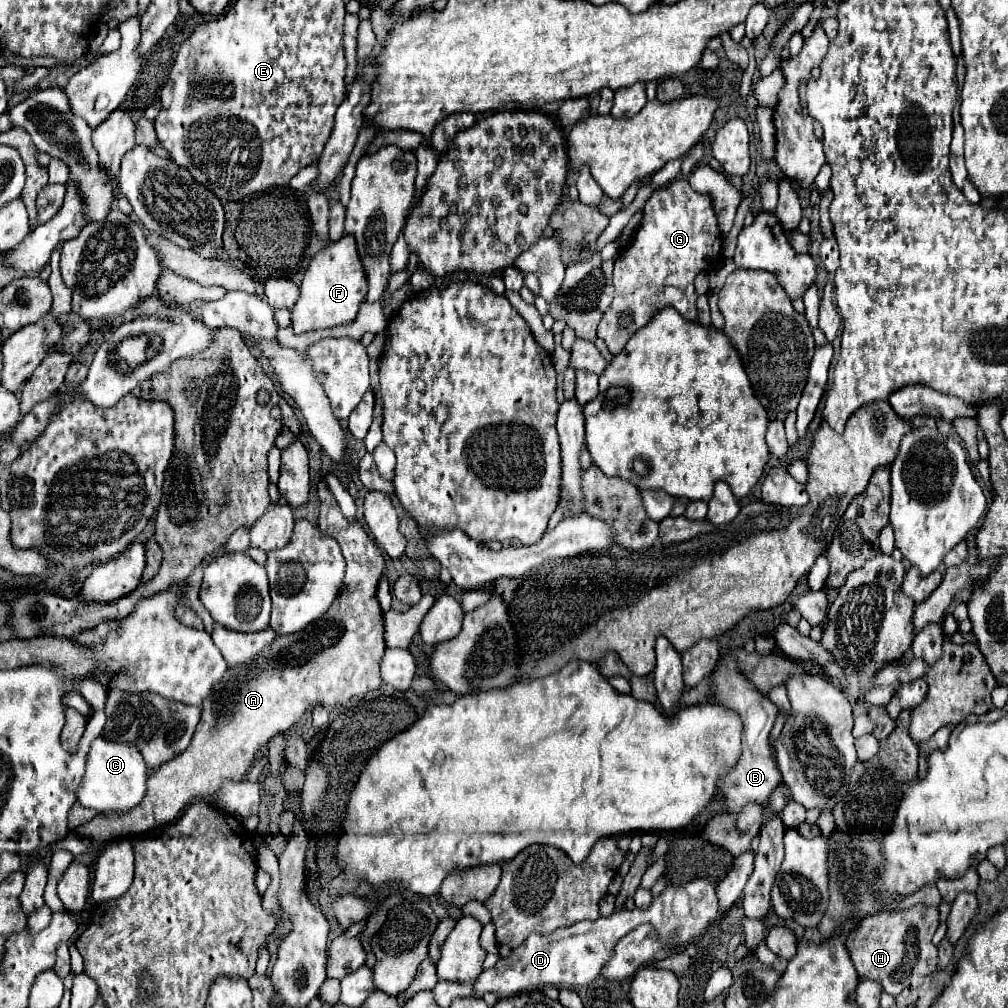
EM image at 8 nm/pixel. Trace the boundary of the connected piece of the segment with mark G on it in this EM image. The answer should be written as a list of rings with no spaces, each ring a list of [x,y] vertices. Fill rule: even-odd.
[[[686,179],[654,191],[644,205],[644,217],[630,245],[614,263],[616,297],[598,325],[598,337],[606,341],[612,355],[618,355],[626,341],[644,327],[662,307],[672,305],[684,319],[696,321],[694,277],[716,267],[722,255],[722,233],[708,193],[696,193]]]

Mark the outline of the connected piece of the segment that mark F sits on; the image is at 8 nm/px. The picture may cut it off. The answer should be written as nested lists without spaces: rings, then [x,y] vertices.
[[[344,235],[340,241],[320,249],[308,263],[300,285],[300,297],[290,311],[292,331],[300,335],[354,321],[360,305],[366,299],[366,291],[368,291],[368,281],[360,265],[356,241],[352,235]]]

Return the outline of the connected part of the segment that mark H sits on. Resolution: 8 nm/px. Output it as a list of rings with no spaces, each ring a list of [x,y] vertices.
[[[918,905],[908,917],[900,911],[882,911],[878,915],[866,917],[860,929],[852,931],[848,937],[848,951],[854,961],[860,979],[876,979],[890,995],[900,995],[902,989],[910,987],[912,975],[928,975],[936,971],[938,949],[932,945],[932,935],[938,929],[938,909]]]

